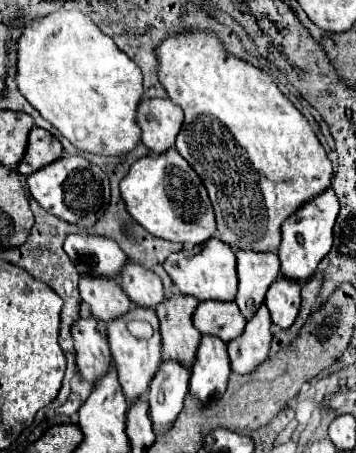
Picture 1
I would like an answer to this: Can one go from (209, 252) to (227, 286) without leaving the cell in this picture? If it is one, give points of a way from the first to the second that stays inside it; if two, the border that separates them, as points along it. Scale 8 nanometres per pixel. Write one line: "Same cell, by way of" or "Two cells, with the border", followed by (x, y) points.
Same cell, by way of (216, 271)

